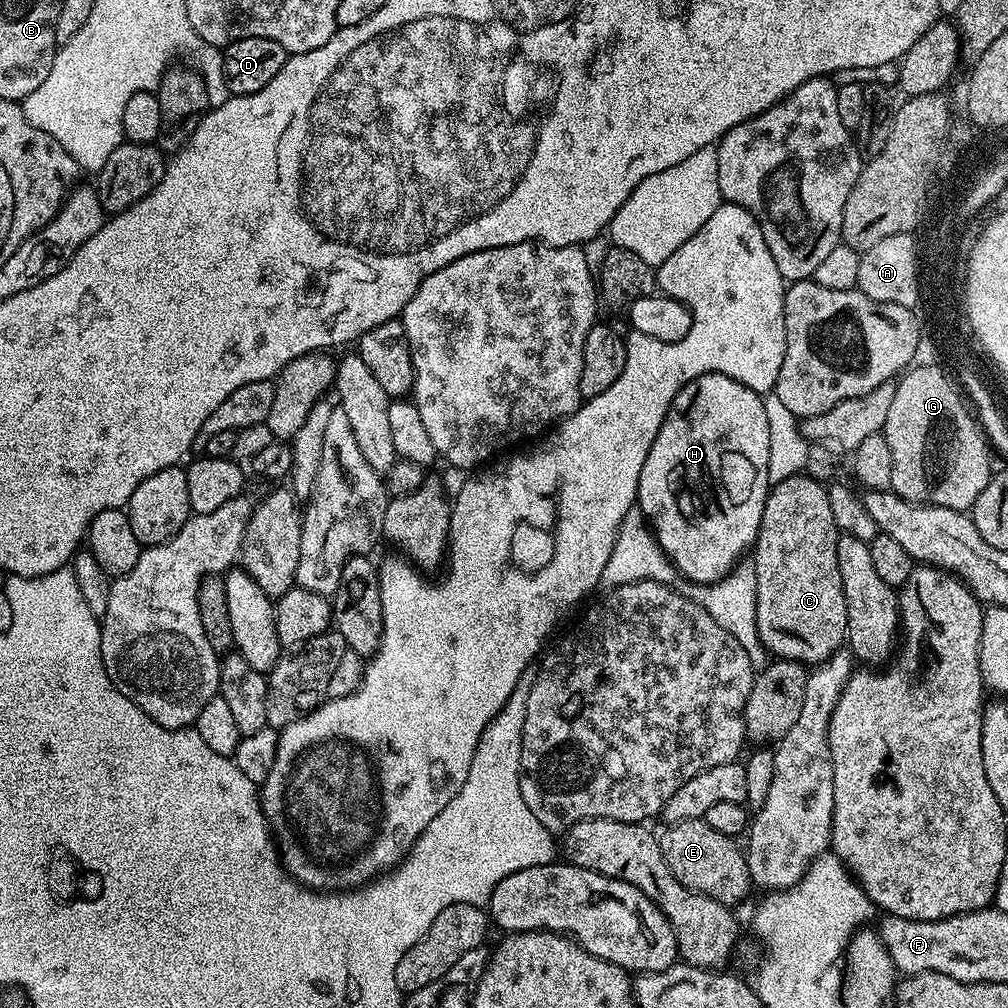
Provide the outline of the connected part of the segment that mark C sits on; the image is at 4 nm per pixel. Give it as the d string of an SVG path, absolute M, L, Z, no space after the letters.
M801 474L769 487L750 563L756 568L758 582L758 638L773 657L796 661L803 666L819 666L845 643L848 615L842 590L842 574L838 574L839 541L828 490L821 481L811 480L806 474Z

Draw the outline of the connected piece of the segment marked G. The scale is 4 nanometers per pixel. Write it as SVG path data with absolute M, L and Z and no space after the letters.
M929 362L925 367L912 366L895 381L894 402L890 402L890 414L886 414L886 422L882 433L886 438L886 446L890 446L890 462L892 463L890 466L891 491L897 492L902 499L910 501L911 504L933 504L950 510L968 512L978 498L978 494L982 494L982 490L986 490L990 478L994 475L994 467L992 468L992 454L994 455L994 452L990 447L984 429L978 423L977 417L970 407L969 401L965 396L957 396L956 389L952 387L952 383L948 382L945 375L940 375L939 368L940 364L936 362Z

